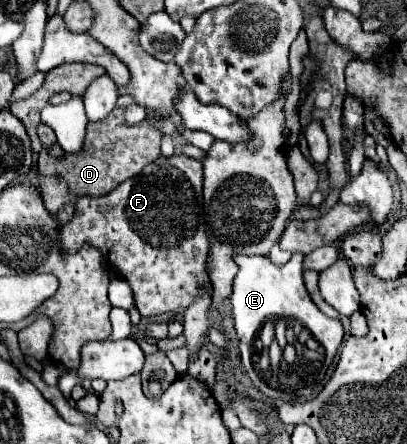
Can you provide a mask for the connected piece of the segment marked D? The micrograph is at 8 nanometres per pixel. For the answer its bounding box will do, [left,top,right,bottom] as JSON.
[37,107,161,195]

